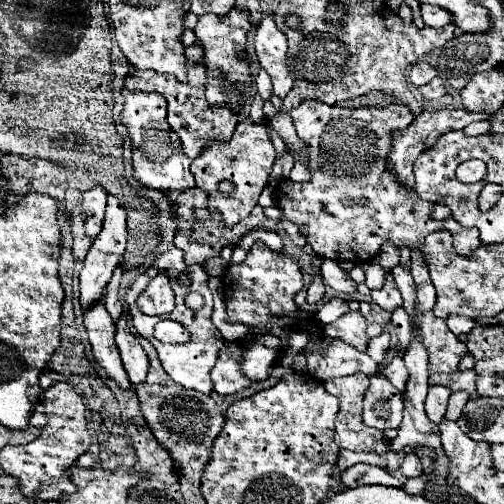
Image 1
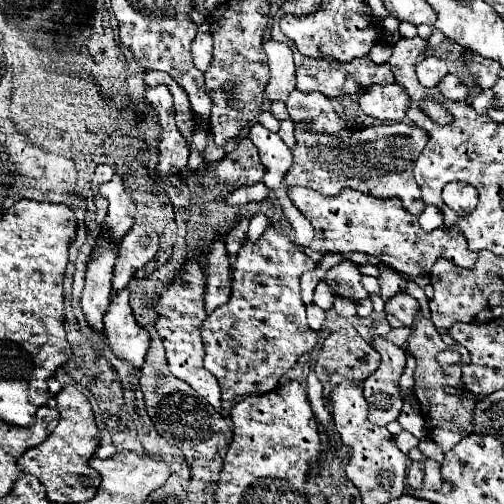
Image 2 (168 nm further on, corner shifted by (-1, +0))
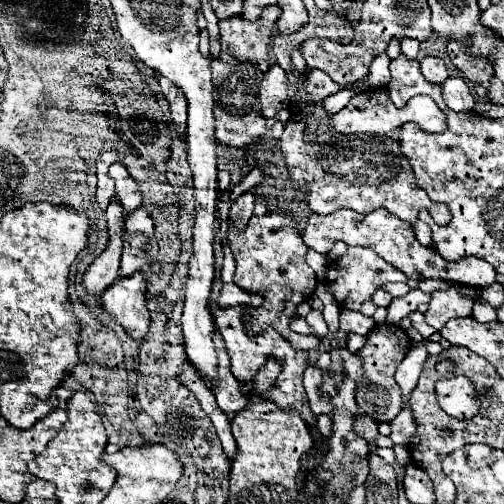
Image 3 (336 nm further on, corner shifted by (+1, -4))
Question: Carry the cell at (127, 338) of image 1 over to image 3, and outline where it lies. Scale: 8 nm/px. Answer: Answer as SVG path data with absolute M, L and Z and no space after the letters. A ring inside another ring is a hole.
M142 273L130 275L130 279L118 279L102 295L102 309L108 317L118 321L130 339L138 345L148 331L150 315L146 309L146 279Z

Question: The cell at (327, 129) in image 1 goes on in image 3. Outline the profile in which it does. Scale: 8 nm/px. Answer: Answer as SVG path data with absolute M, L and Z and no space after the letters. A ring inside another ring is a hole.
M342 209L342 211L330 213L330 215L310 213L308 227L304 229L302 239L310 249L314 249L318 253L328 253L338 239L348 245L372 247L378 257L382 257L392 267L400 269L408 279L416 279L416 281L444 279L444 281L454 281L454 283L472 285L472 287L488 287L496 279L494 267L490 267L490 263L486 263L482 259L474 259L474 257L466 257L460 261L442 259L442 255L438 255L438 251L434 251L434 247L424 247L416 241L410 223L390 215L386 209L376 209L368 215L358 215L352 209Z

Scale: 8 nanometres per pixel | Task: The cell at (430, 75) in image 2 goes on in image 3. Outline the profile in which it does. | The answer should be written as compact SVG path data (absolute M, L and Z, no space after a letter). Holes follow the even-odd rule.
M424 57L420 61L420 67L422 67L424 79L434 85L442 85L448 79L448 69L446 69L444 61L438 57Z

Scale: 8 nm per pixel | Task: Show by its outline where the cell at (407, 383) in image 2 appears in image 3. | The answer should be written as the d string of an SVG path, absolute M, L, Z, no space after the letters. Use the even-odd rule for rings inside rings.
M408 401L402 403L402 411L396 415L396 419L390 425L392 425L392 433L390 433L392 441L396 445L408 445L410 439L414 437L414 429L416 429L412 409L410 409Z

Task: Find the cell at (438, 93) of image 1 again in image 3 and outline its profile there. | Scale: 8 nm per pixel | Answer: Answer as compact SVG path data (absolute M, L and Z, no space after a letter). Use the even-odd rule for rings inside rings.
M448 77L442 85L444 103L452 111L470 111L474 107L474 97L470 87L464 83L462 77Z

